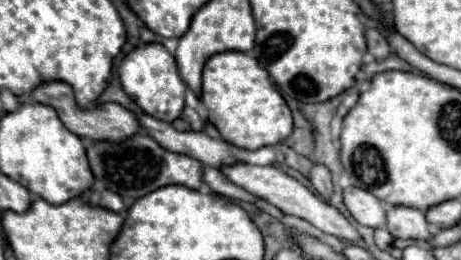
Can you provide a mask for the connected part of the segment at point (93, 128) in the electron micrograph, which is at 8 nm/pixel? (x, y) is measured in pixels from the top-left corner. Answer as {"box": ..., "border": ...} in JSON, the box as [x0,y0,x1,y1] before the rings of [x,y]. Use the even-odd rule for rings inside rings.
{"box":[31,81,139,141],"border":[[[49,81],[49,83],[41,83],[37,85],[33,91],[31,91],[31,97],[37,101],[37,103],[45,103],[49,107],[55,107],[59,119],[63,121],[63,125],[83,137],[83,139],[91,139],[91,141],[99,141],[99,139],[125,139],[127,135],[133,135],[139,131],[139,125],[137,125],[137,119],[131,111],[127,111],[125,107],[121,107],[119,103],[103,103],[103,105],[97,105],[97,103],[91,103],[89,107],[79,107],[75,97],[73,97],[73,89],[71,85],[63,83],[63,81]]]}

